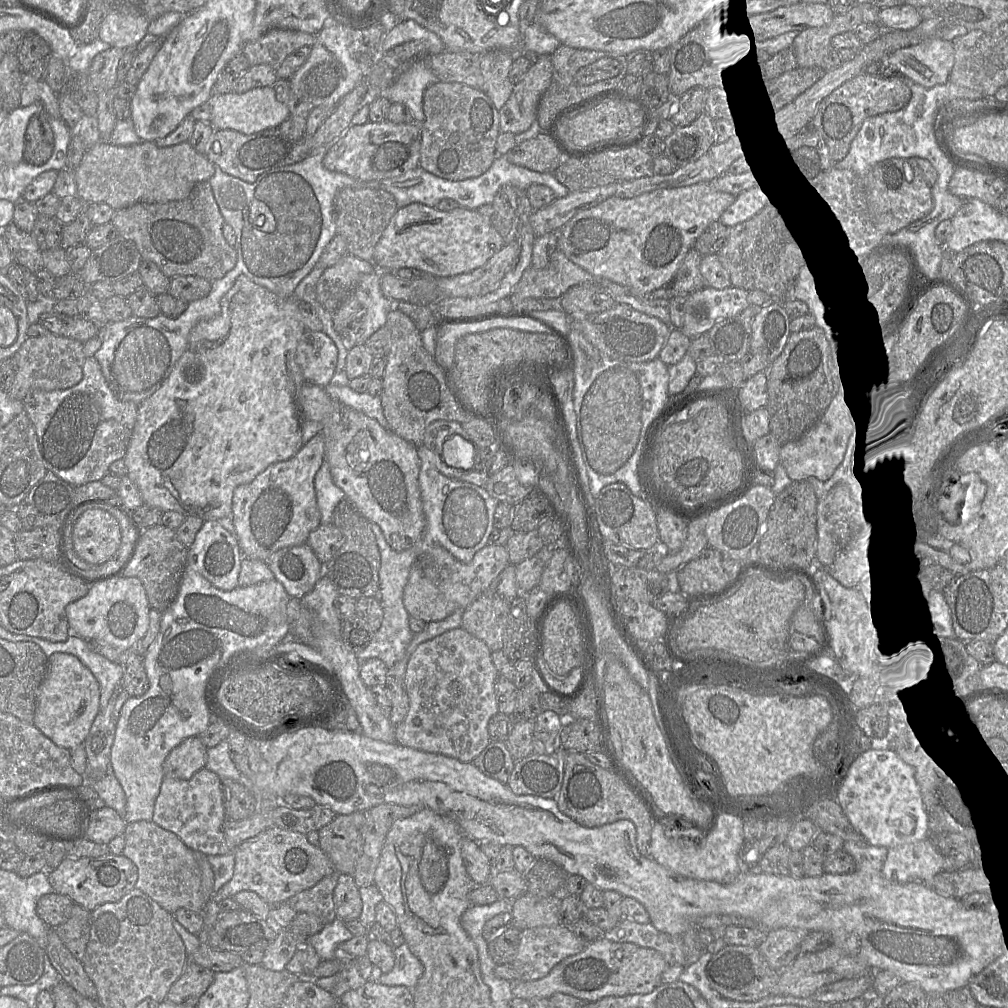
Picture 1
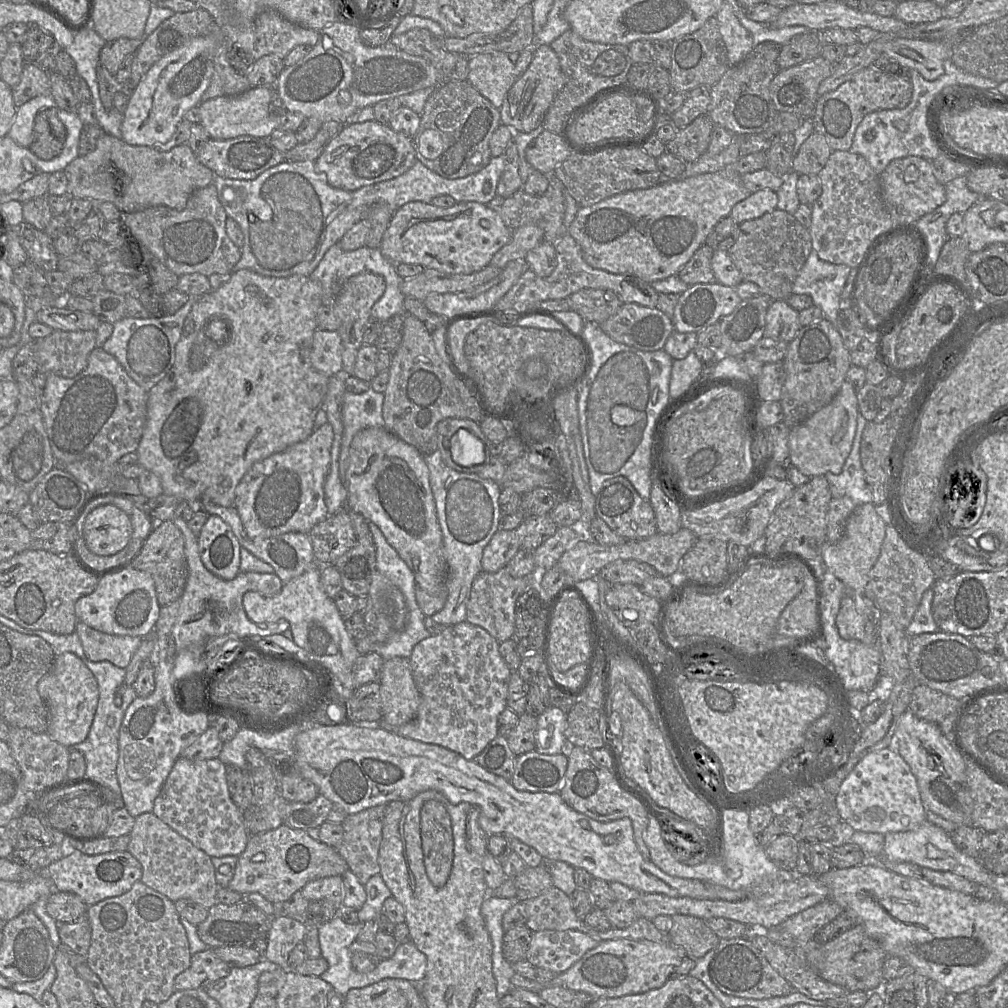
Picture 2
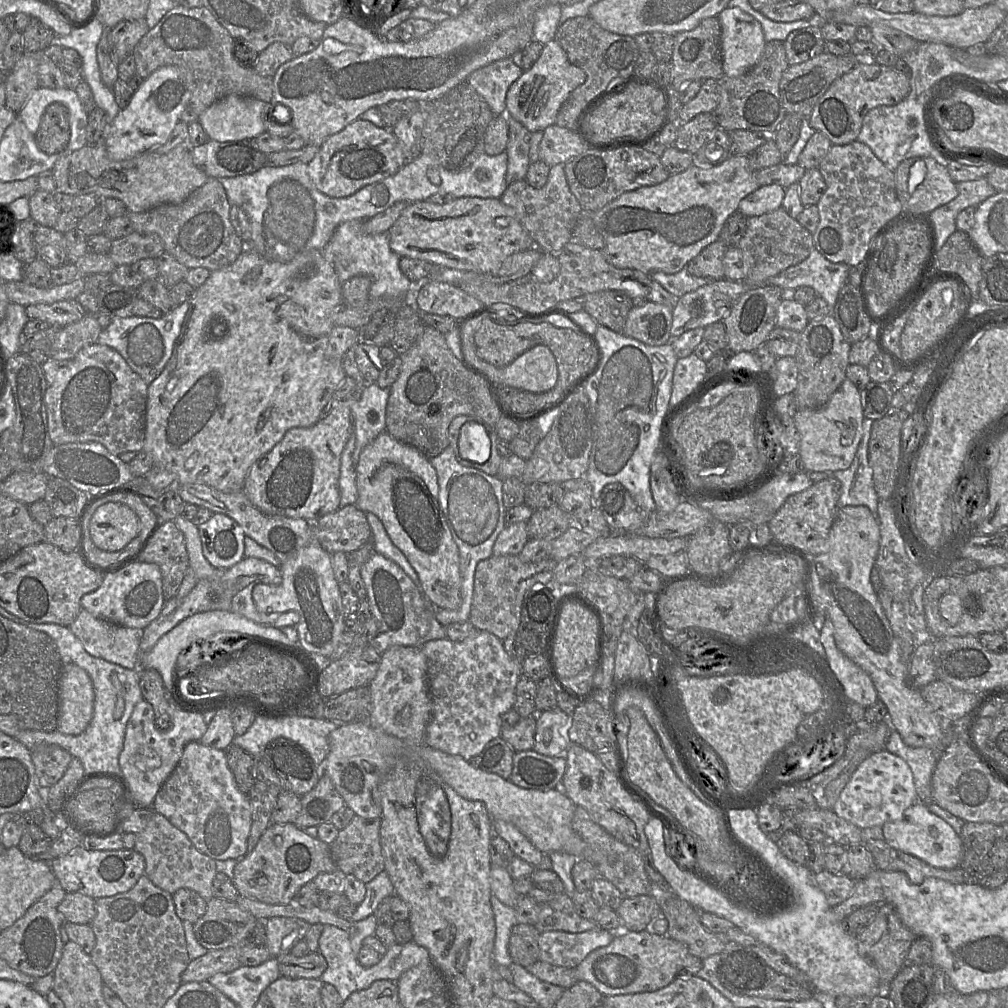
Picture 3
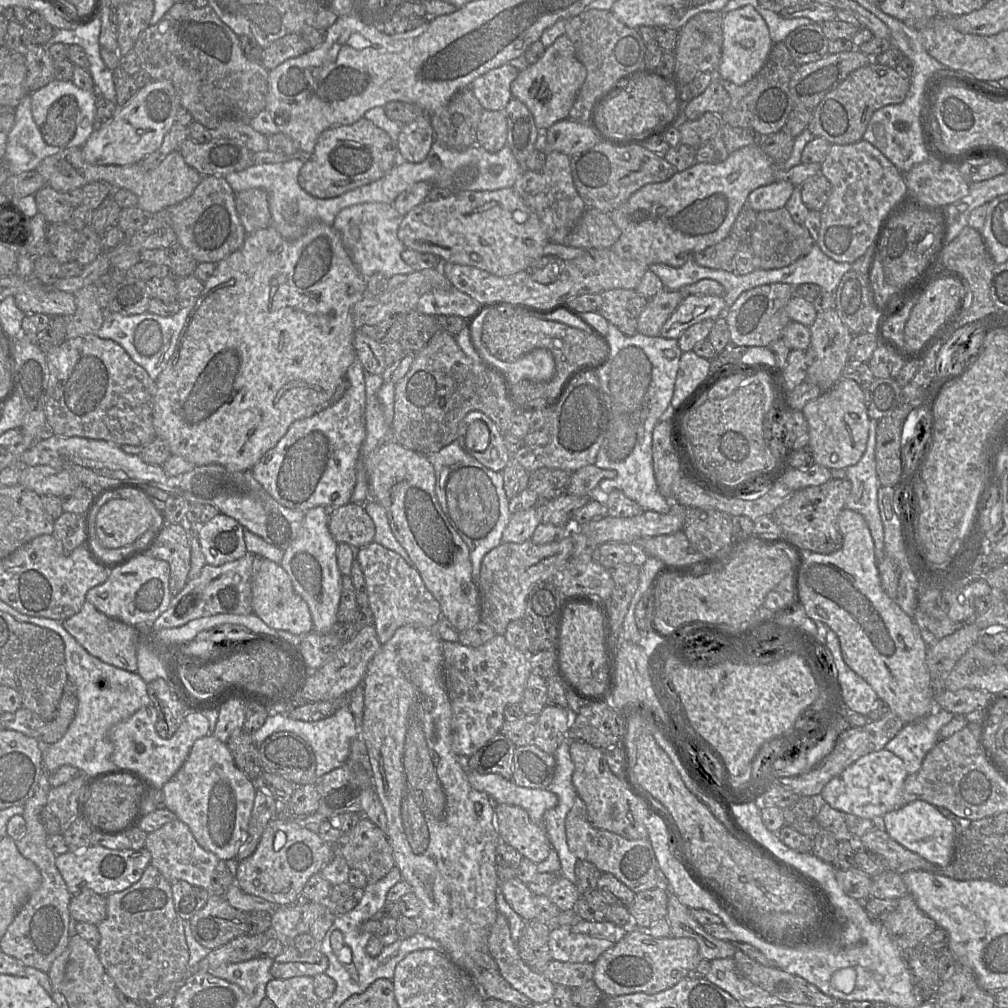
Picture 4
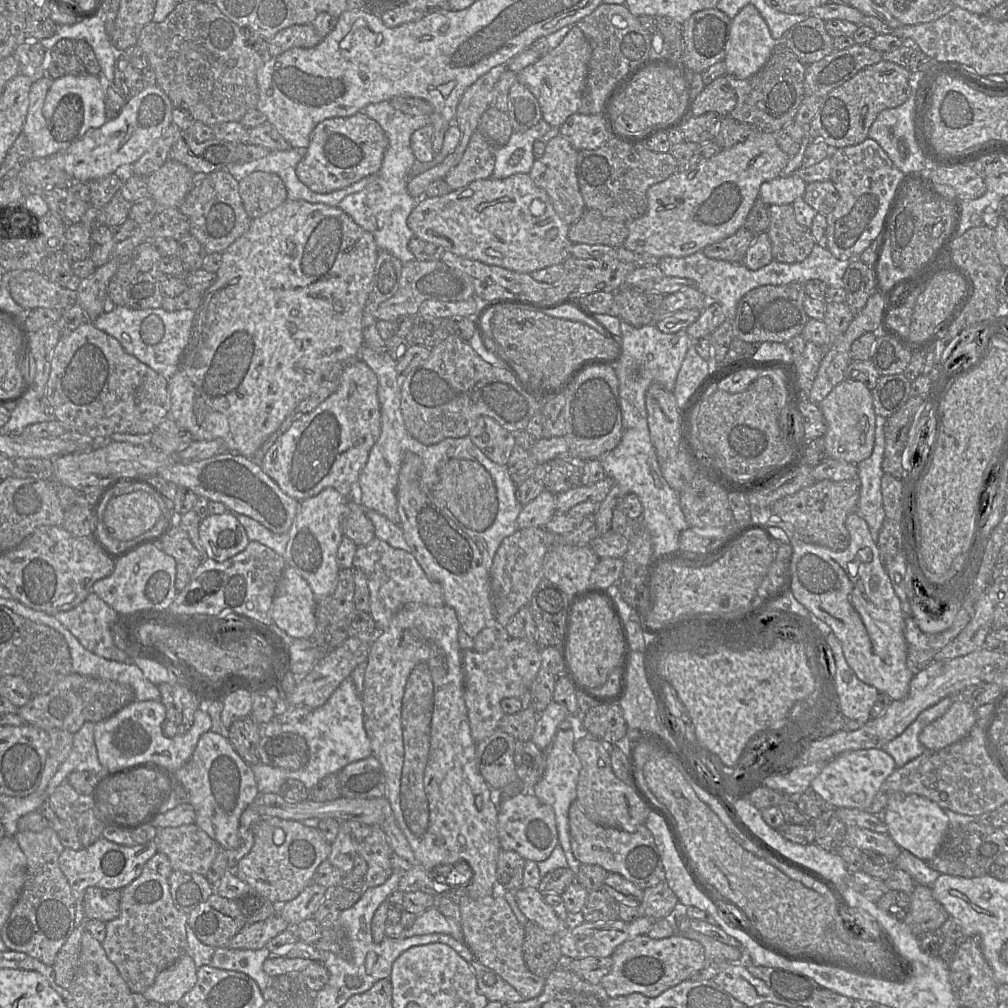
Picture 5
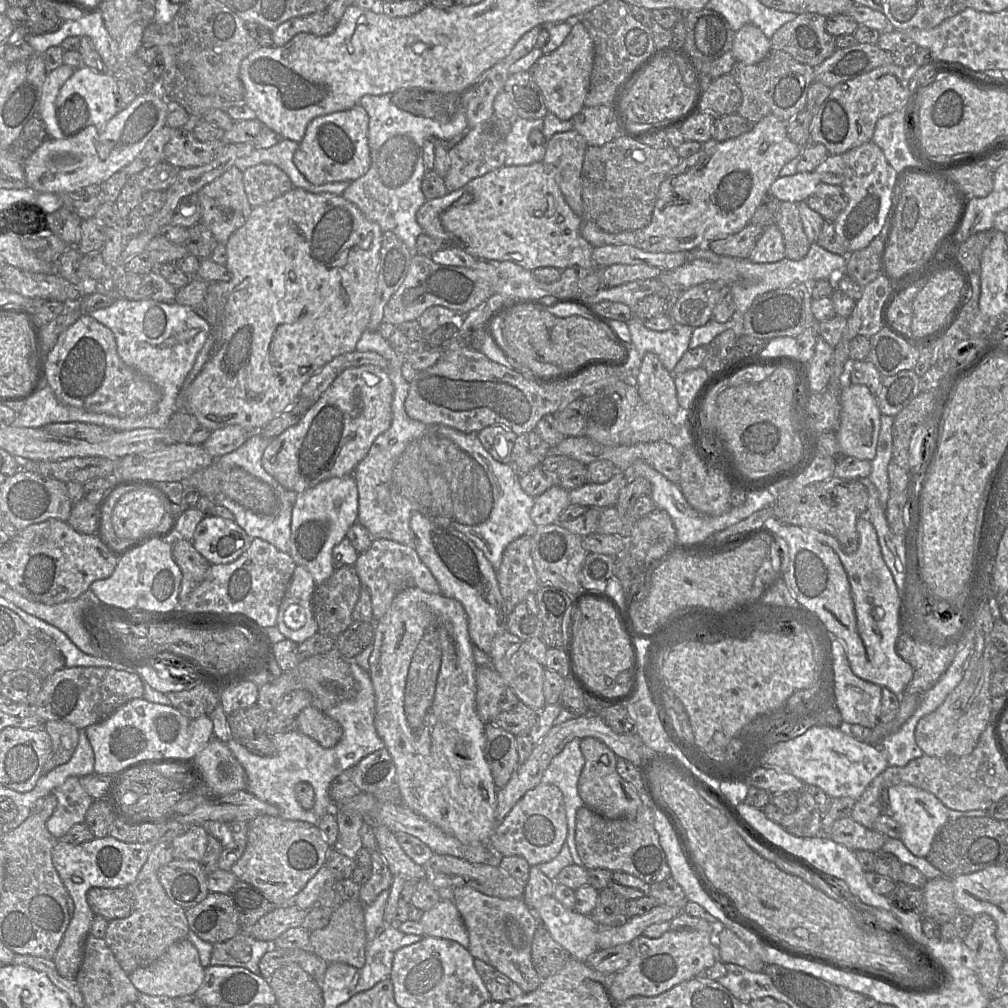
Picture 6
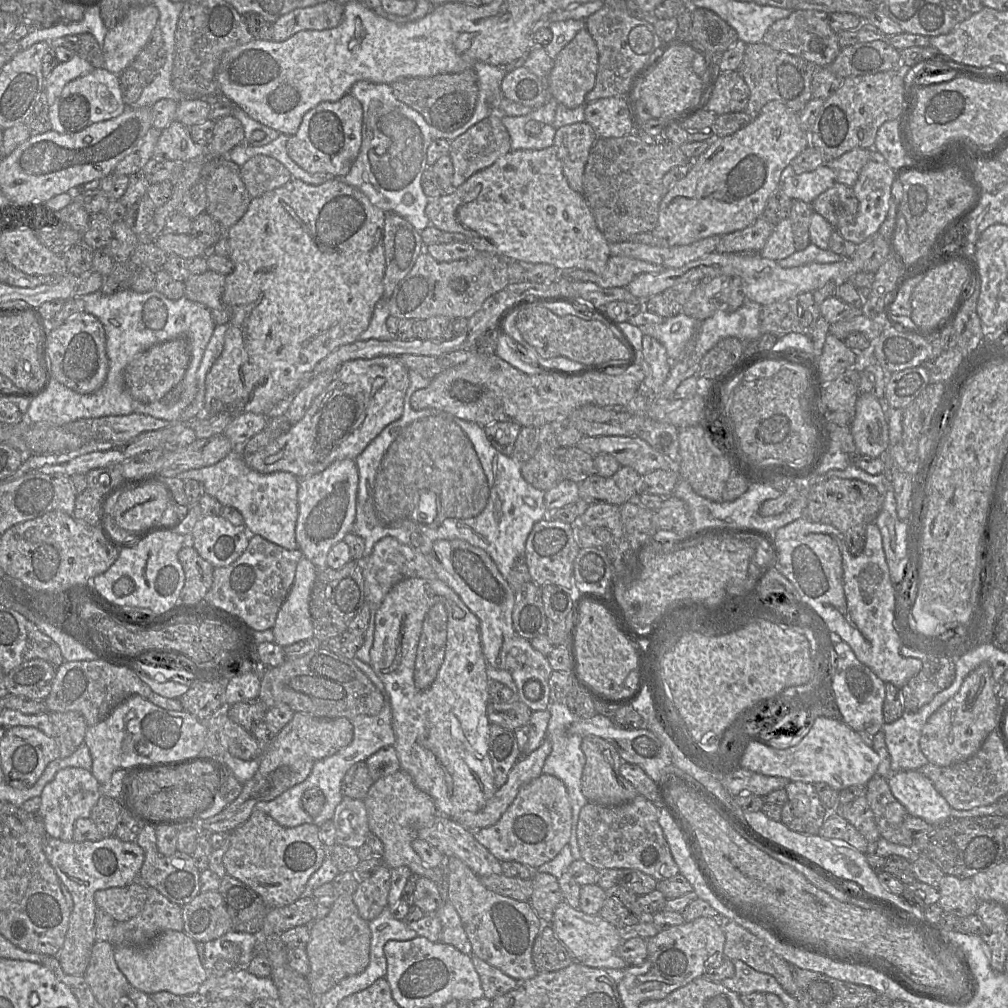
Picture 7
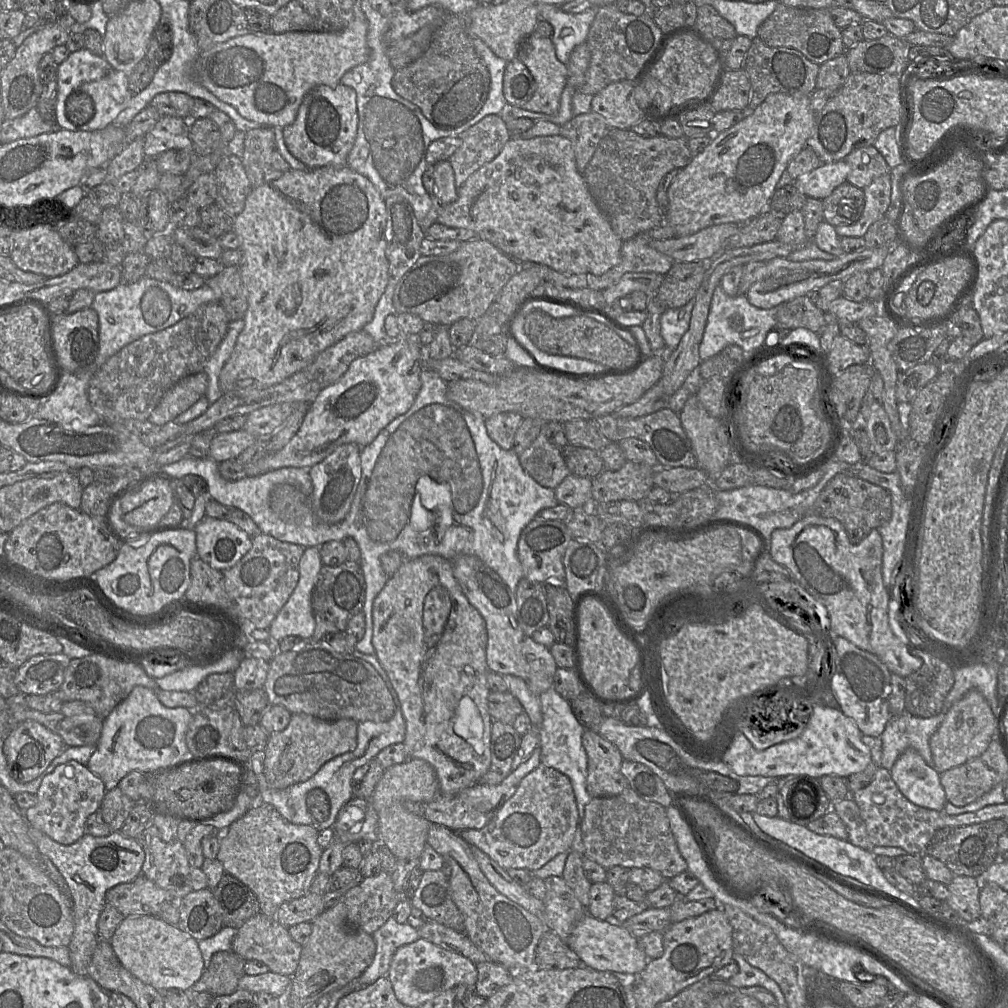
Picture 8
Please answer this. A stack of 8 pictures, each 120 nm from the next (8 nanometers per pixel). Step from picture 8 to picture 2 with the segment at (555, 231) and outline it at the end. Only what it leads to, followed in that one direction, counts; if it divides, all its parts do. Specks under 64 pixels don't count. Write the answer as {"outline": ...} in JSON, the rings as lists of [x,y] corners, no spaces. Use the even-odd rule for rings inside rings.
{"outline":[[[421,201],[408,202],[394,212],[383,235],[379,249],[381,254],[394,264],[419,264],[425,269],[435,269],[449,274],[472,274],[490,264],[492,257],[513,235],[501,217],[488,205],[478,202],[462,202],[448,208],[437,207]]]}

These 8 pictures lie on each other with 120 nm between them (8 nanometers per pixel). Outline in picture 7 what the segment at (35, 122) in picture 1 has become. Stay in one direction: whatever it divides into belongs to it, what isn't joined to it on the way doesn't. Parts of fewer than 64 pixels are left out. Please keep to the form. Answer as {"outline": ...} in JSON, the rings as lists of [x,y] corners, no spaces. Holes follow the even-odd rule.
{"outline":[[[70,95],[60,100],[60,120],[67,133],[77,133],[92,125],[89,123],[93,102],[81,95]]]}

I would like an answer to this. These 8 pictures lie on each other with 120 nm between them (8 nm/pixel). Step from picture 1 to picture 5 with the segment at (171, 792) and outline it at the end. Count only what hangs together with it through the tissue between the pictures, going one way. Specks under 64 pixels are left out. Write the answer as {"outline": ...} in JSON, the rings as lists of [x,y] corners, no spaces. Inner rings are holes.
{"outline":[[[208,731],[202,734],[191,758],[172,776],[171,790],[179,783],[187,794],[187,802],[192,805],[196,818],[195,824],[217,842],[219,847],[229,851],[239,845],[238,827],[242,812],[259,795],[255,776],[248,765],[235,751],[228,738]]]}

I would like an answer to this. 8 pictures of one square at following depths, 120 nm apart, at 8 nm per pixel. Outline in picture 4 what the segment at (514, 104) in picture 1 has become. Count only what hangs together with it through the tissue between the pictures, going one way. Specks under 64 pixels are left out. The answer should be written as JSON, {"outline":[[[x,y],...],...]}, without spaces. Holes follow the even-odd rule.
{"outline":[[[566,34],[546,48],[542,57],[520,71],[511,83],[512,97],[524,103],[533,115],[538,129],[548,129],[558,121],[569,119],[569,112],[587,76],[585,66],[577,59],[575,48]]]}

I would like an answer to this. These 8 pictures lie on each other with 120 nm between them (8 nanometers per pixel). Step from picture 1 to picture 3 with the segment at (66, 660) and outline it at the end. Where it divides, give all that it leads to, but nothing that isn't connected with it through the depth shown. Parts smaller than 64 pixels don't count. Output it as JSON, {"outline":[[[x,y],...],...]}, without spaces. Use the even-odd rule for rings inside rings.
{"outline":[[[74,663],[63,665],[59,679],[57,731],[79,735],[93,716],[95,693],[88,673]]]}

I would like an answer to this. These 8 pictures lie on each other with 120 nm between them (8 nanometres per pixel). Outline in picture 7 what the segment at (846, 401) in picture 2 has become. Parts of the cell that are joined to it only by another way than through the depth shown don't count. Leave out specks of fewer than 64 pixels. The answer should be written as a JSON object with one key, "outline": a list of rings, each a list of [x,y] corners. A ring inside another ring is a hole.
{"outline":[[[859,394],[850,431],[858,451],[878,458],[889,444],[886,406],[872,394]]]}

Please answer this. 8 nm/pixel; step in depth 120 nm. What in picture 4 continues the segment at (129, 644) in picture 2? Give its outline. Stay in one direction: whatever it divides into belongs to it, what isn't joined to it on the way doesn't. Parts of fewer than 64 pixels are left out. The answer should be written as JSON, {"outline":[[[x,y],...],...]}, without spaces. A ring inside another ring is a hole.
{"outline":[[[85,601],[81,610],[62,622],[63,627],[92,656],[117,668],[137,671],[137,645],[146,642],[146,630],[112,619]]]}

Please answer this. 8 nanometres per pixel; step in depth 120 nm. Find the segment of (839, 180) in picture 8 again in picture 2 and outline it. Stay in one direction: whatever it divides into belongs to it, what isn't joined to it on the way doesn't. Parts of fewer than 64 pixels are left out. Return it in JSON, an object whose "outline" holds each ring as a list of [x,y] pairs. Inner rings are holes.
{"outline":[[[762,189],[735,204],[729,217],[737,224],[741,224],[772,212],[777,209],[777,203],[778,196],[775,191]]]}

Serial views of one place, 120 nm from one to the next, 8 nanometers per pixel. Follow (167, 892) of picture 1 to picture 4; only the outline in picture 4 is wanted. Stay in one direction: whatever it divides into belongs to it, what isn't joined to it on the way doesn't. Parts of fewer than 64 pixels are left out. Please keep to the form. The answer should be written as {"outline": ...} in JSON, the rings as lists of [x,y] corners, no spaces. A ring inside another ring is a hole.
{"outline":[[[174,819],[148,833],[144,848],[150,852],[150,864],[157,868],[170,883],[183,880],[191,885],[211,890],[211,877],[219,858],[197,843],[191,830],[184,822]]]}

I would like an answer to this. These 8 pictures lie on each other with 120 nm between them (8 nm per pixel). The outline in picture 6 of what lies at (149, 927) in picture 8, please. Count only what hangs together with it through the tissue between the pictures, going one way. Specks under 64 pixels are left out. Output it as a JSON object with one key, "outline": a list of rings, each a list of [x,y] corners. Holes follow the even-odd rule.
{"outline":[[[186,938],[169,947],[157,961],[149,966],[136,969],[128,977],[140,994],[176,999],[194,995],[198,991],[204,980],[204,968],[200,964],[197,949]]]}

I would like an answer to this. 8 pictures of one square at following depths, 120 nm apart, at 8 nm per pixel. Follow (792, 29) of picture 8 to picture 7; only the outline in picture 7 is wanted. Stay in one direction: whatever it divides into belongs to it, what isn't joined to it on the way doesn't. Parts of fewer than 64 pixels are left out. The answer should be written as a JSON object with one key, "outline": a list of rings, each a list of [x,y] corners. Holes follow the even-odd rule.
{"outline":[[[794,10],[788,17],[775,21],[765,32],[762,43],[801,57],[818,67],[829,66],[841,51],[838,34],[831,29],[828,14],[817,10]]]}

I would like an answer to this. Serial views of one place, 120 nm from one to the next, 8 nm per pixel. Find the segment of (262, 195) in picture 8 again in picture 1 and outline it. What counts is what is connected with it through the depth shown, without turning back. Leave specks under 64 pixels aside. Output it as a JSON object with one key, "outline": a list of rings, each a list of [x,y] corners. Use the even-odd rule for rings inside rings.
{"outline":[[[239,275],[231,289],[221,299],[219,315],[199,321],[190,331],[188,347],[175,364],[162,386],[138,405],[134,430],[124,457],[127,476],[138,488],[145,505],[166,511],[177,511],[185,516],[198,516],[204,521],[230,519],[233,494],[236,487],[250,483],[269,465],[291,459],[304,445],[301,418],[298,411],[298,395],[305,384],[302,371],[296,361],[298,343],[306,329],[300,320],[298,301],[281,298],[270,290],[255,284],[247,276]]]}

